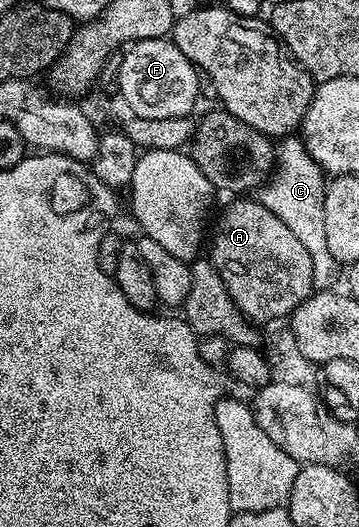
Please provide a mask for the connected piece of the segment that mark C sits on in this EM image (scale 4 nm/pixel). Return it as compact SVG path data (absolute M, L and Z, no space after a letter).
M290 135L277 146L276 168L260 189L262 205L272 211L272 215L276 215L276 219L280 219L292 231L292 235L300 239L300 243L304 243L312 259L314 284L322 291L333 286L330 284L333 283L338 269L340 270L340 263L334 258L332 251L328 251L328 235L324 235L324 199L327 184L327 174L306 150L305 140Z

